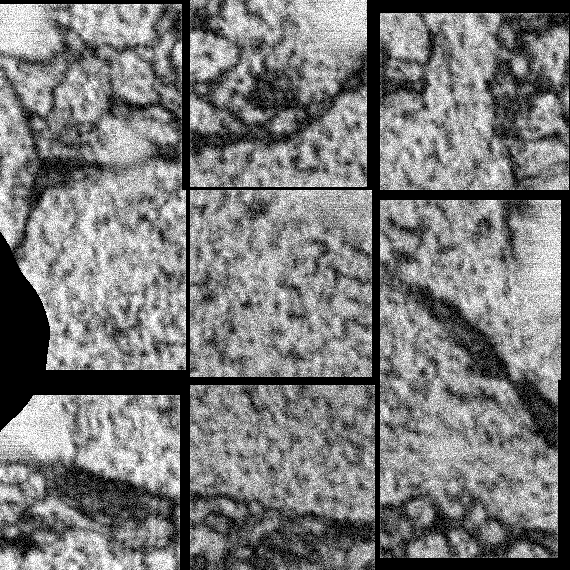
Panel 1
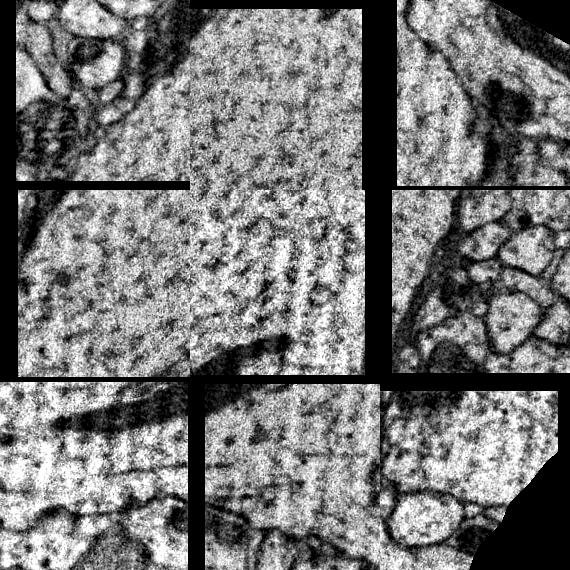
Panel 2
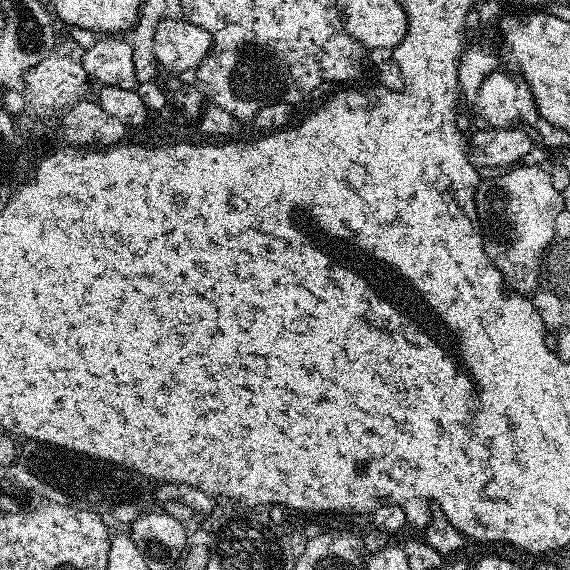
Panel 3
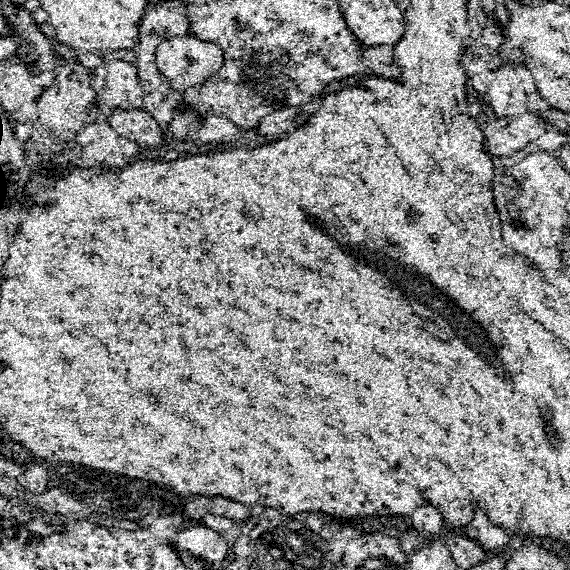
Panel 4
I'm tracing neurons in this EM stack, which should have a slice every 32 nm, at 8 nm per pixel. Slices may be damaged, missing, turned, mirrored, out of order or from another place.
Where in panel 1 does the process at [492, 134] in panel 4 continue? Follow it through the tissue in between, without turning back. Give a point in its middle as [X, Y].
[530, 157]

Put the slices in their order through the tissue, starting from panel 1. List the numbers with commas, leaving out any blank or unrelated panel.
1, 4, 2, 3

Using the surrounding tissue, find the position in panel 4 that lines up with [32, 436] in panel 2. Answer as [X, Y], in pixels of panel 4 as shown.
[528, 391]

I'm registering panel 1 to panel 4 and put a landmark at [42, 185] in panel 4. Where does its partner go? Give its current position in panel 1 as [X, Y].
[56, 178]

